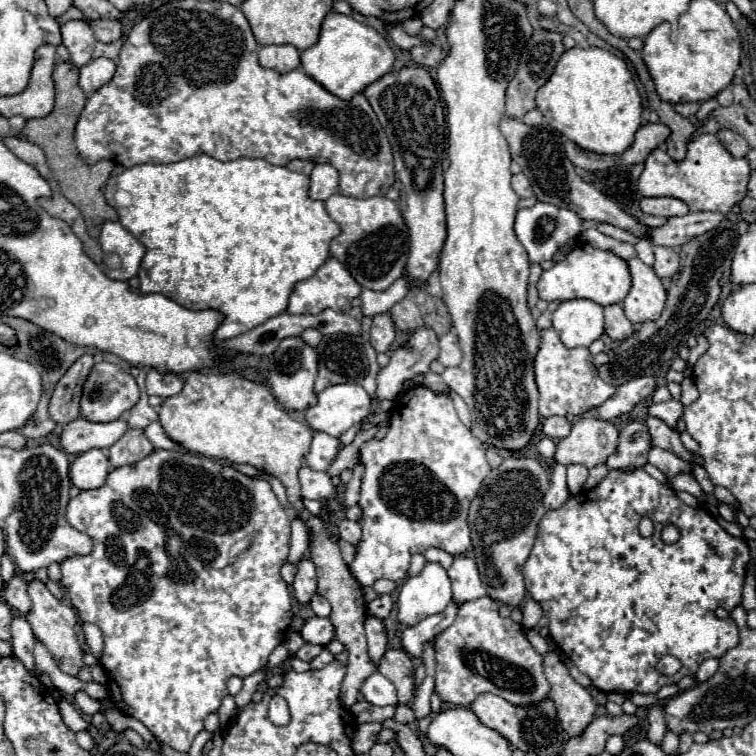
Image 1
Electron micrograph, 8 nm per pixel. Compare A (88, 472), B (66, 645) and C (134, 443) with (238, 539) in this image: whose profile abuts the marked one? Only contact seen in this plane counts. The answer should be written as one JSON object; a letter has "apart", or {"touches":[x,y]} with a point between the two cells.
{"A":{"touches":[99,486]},"B":{"touches":[74,610]},"C":{"touches":[135,462]}}

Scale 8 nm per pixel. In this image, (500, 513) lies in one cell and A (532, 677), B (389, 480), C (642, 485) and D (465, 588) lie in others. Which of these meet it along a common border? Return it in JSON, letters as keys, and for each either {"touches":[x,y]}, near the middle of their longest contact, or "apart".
{"A":{"touches":[493,598]},"B":{"touches":[469,508]},"C":{"touches":[530,553]},"D":{"touches":[479,574]}}

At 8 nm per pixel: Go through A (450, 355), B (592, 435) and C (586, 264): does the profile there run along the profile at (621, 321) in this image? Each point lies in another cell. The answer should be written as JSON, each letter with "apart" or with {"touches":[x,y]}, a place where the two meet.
{"A":"apart","B":"apart","C":{"touches":[612,304]}}

